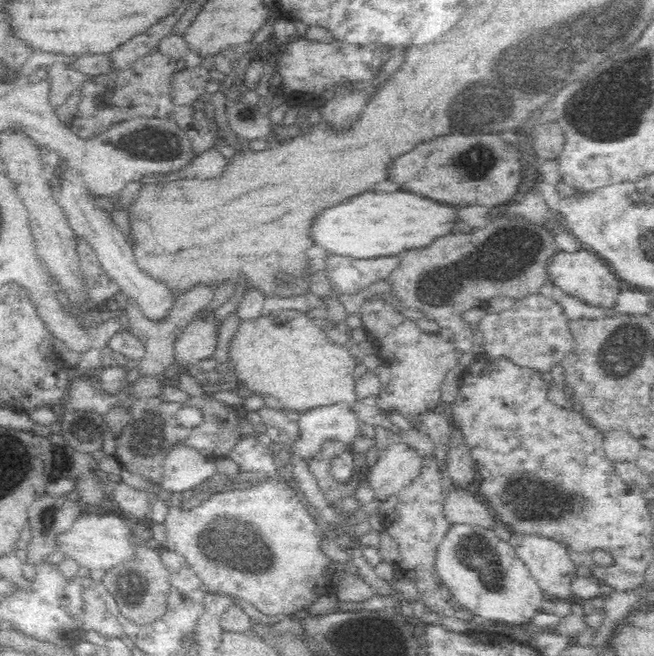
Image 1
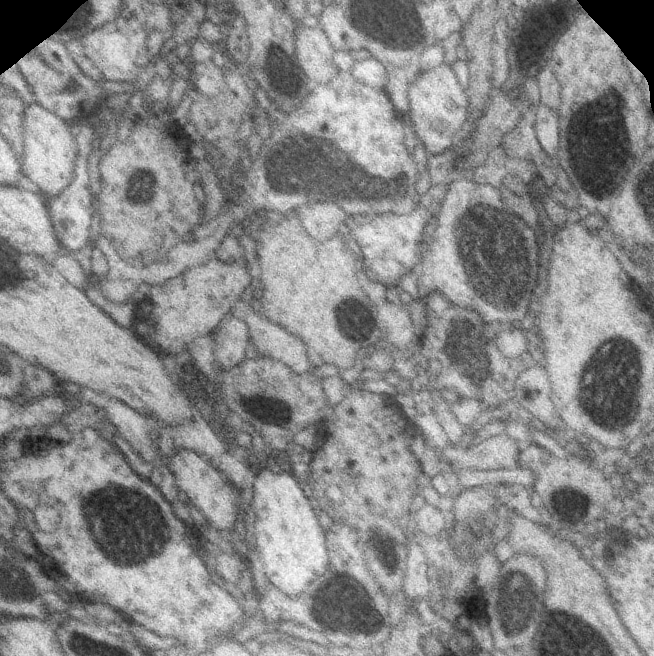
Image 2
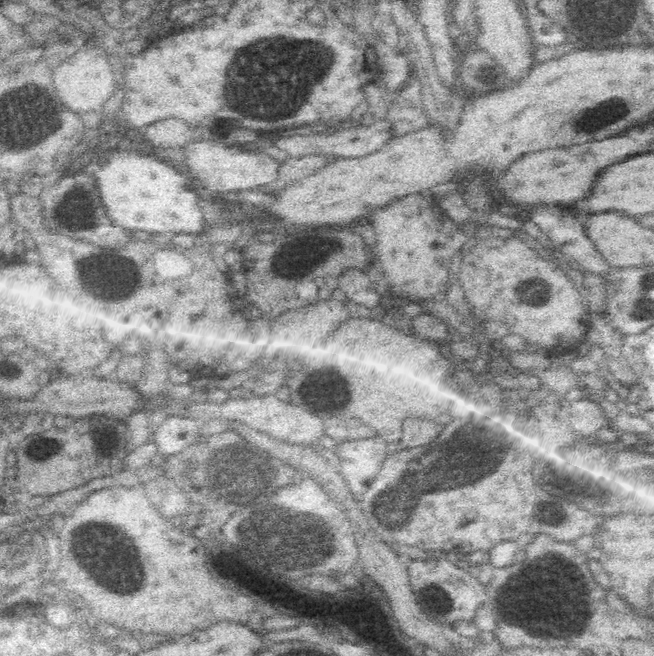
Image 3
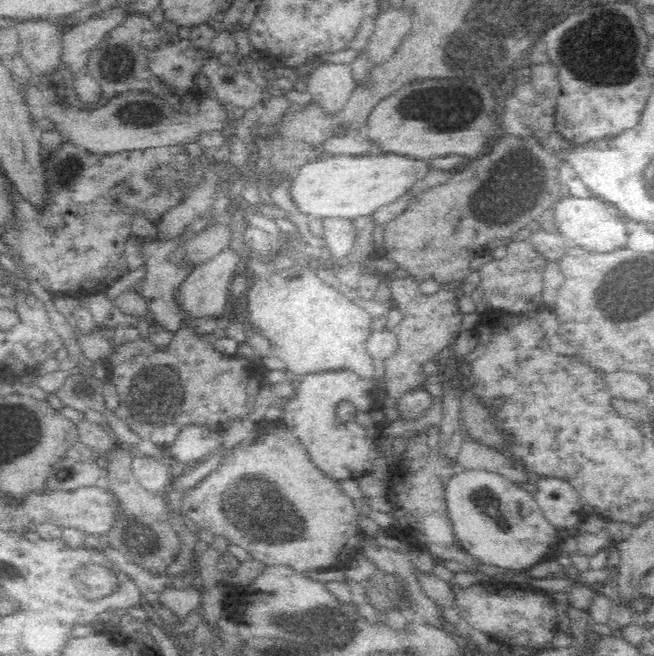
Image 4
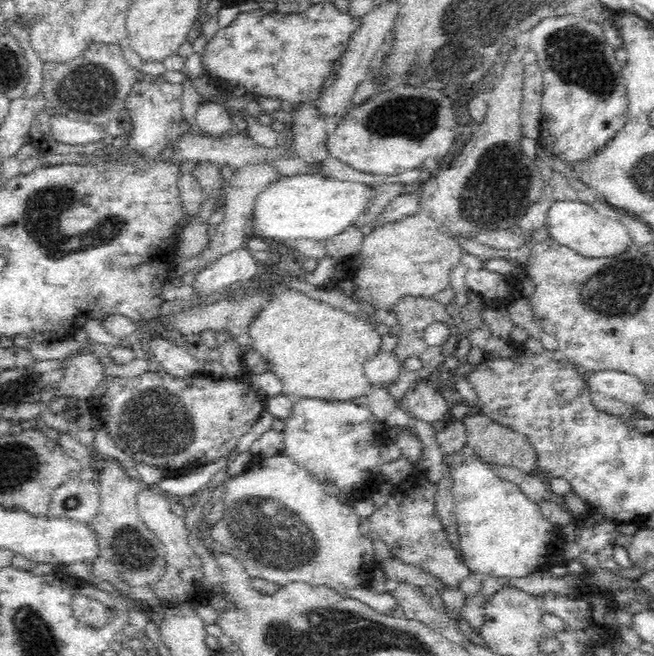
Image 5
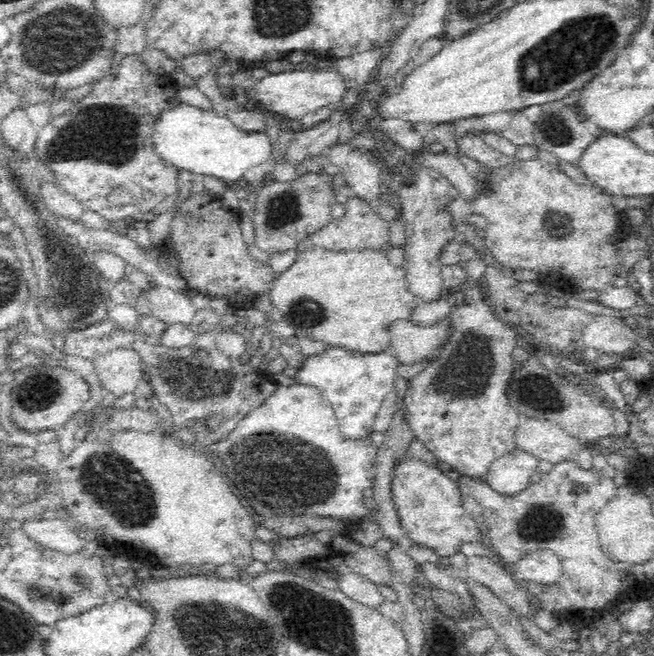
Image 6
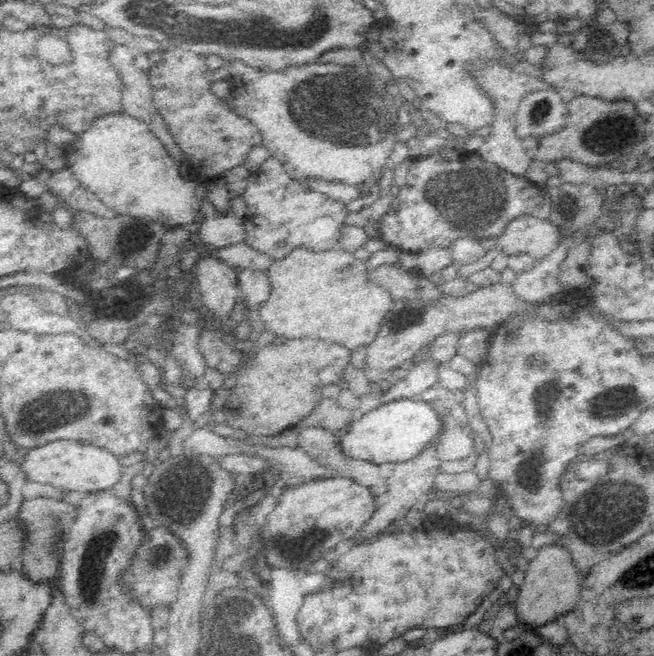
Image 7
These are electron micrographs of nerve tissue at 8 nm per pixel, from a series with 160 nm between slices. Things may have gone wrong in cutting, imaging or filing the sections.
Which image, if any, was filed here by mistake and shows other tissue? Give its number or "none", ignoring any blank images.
none

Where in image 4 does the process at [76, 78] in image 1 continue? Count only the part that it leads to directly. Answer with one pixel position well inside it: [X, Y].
[40, 41]

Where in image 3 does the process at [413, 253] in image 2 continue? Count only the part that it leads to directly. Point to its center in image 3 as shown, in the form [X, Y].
[361, 461]

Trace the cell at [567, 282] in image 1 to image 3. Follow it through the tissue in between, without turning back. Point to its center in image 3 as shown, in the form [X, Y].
[626, 244]

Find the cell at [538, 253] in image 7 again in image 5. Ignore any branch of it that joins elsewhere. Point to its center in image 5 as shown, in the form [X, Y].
[84, 375]

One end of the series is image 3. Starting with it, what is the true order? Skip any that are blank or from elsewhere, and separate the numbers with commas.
3, 2, 6, 7, 5, 4, 1

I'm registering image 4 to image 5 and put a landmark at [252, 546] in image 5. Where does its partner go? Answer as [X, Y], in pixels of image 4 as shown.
[249, 520]

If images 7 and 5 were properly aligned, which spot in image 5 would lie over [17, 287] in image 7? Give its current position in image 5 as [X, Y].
[623, 415]

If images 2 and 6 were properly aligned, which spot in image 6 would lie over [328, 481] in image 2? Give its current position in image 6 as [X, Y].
[202, 197]

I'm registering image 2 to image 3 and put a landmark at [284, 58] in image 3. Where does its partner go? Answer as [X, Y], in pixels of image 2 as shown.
[98, 529]

